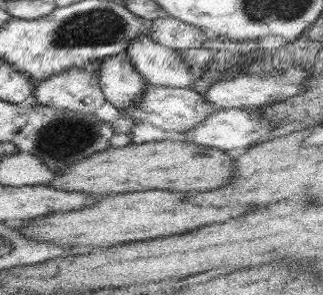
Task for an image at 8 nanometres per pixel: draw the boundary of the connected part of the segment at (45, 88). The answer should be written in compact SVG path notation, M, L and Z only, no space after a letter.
M68 69L43 81L36 80L30 103L53 106L62 112L94 114L104 102L104 93L99 85L98 73L84 69Z

